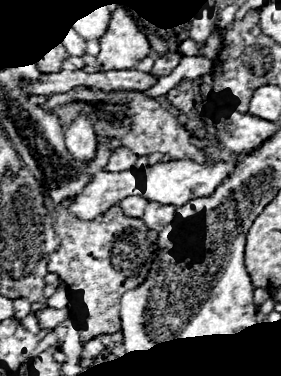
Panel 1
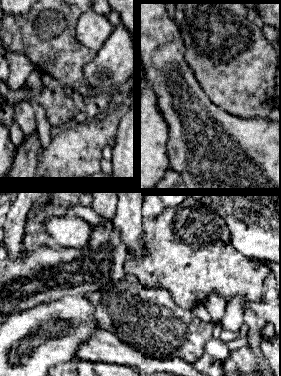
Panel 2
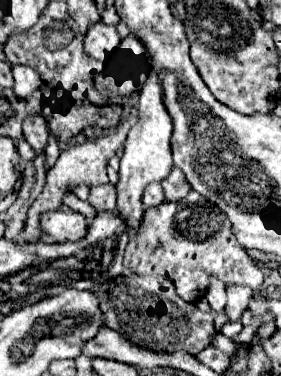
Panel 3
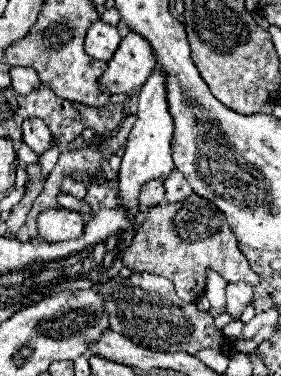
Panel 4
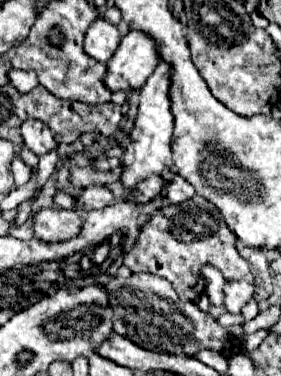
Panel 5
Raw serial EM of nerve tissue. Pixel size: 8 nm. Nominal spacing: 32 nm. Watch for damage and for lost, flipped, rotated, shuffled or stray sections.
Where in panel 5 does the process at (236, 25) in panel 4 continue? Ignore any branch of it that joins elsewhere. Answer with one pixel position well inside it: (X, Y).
(238, 61)

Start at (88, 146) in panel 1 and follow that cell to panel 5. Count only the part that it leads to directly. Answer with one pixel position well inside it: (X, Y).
(52, 225)

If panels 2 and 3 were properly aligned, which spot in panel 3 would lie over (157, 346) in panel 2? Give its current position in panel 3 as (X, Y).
(159, 339)

